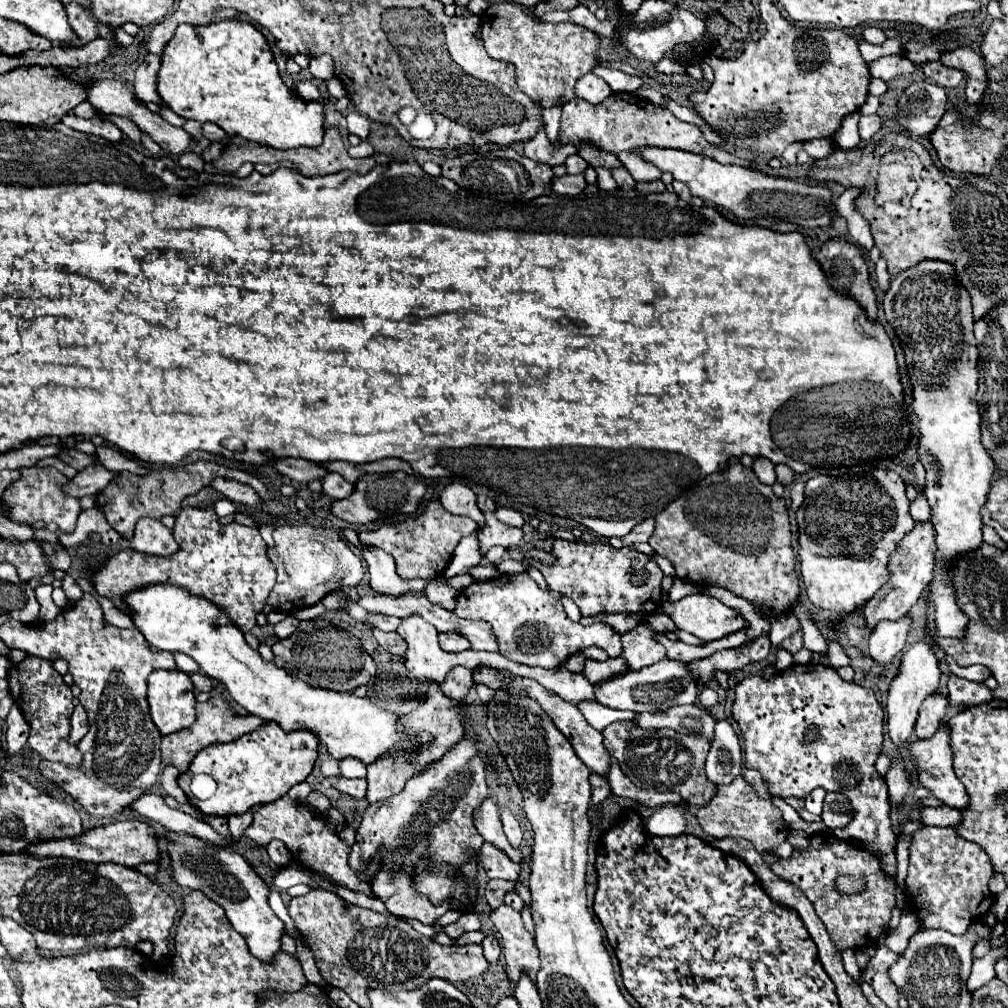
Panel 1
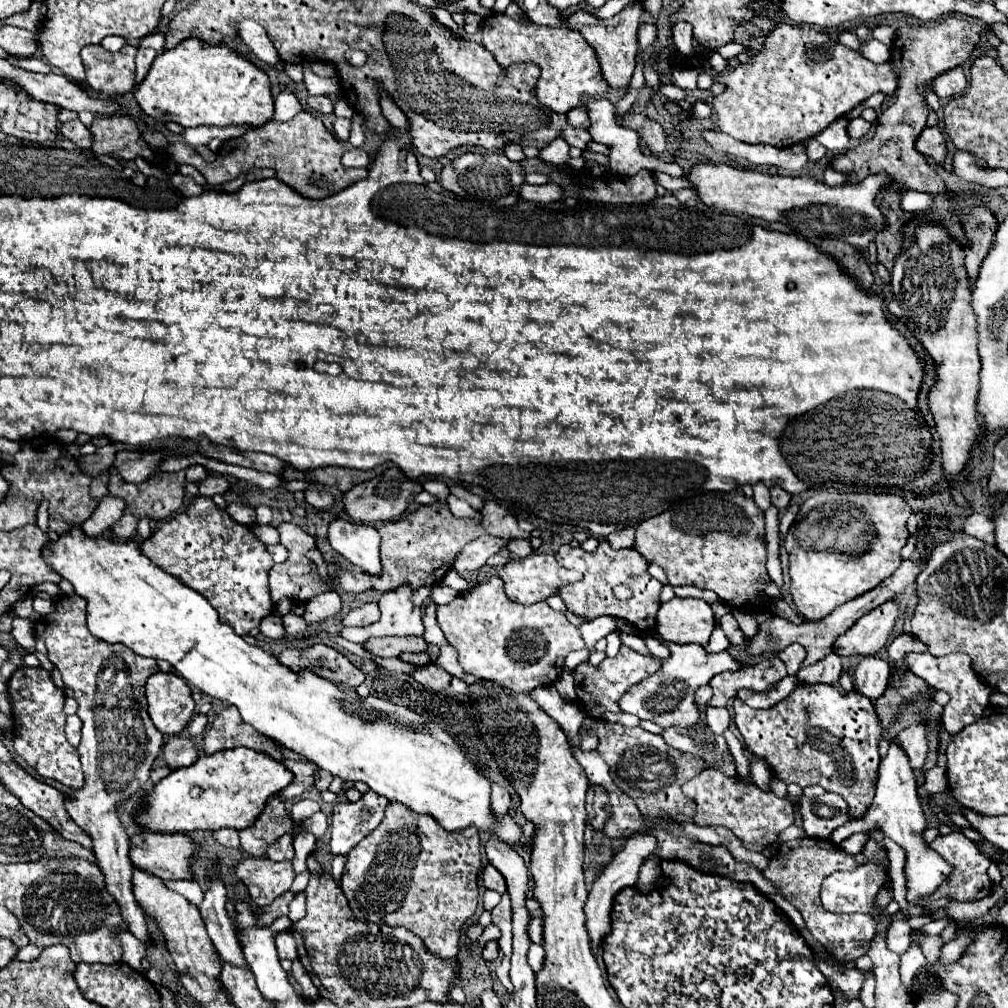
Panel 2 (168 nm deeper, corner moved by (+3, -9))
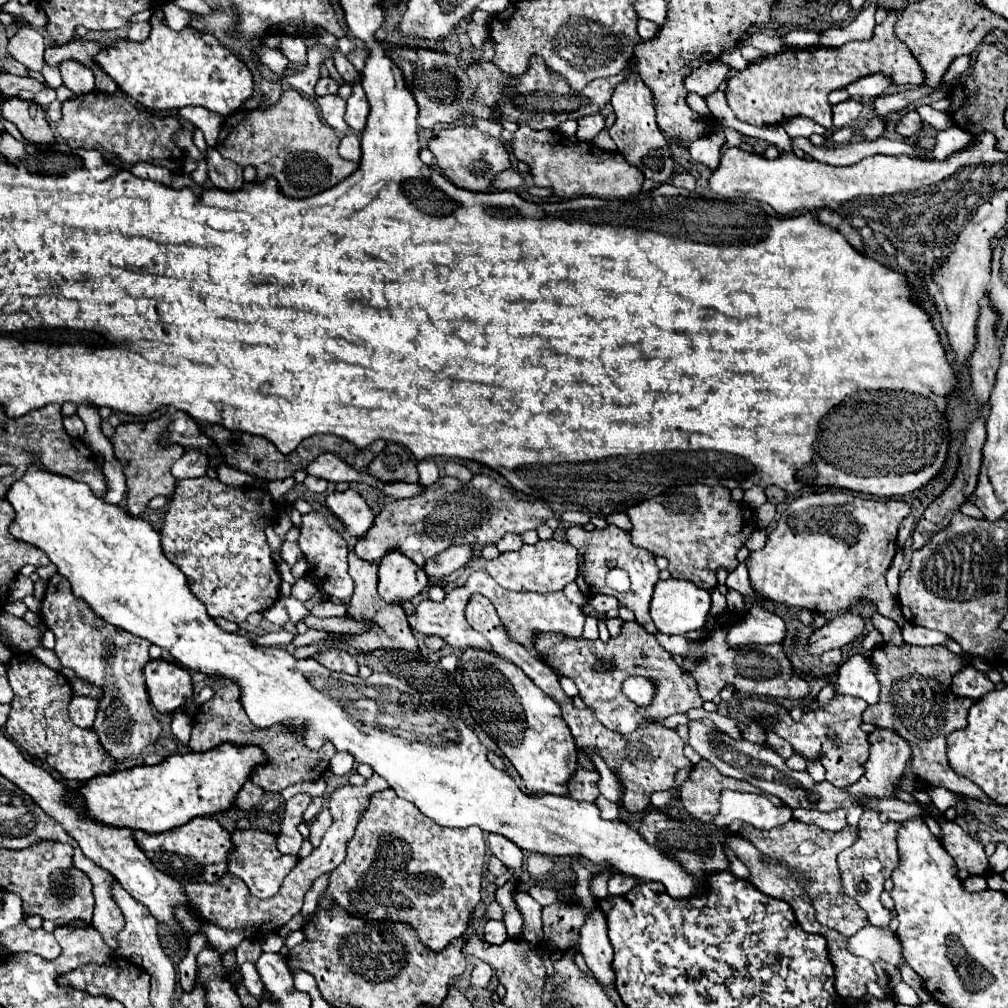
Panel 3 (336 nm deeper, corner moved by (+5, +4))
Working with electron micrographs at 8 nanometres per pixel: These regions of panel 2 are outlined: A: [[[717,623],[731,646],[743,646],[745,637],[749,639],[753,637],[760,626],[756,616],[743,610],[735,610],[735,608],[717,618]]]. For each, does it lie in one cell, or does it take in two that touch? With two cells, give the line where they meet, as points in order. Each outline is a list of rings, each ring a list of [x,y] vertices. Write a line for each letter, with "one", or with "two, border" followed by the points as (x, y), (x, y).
A: two, border (731, 610), (738, 627), (746, 636)

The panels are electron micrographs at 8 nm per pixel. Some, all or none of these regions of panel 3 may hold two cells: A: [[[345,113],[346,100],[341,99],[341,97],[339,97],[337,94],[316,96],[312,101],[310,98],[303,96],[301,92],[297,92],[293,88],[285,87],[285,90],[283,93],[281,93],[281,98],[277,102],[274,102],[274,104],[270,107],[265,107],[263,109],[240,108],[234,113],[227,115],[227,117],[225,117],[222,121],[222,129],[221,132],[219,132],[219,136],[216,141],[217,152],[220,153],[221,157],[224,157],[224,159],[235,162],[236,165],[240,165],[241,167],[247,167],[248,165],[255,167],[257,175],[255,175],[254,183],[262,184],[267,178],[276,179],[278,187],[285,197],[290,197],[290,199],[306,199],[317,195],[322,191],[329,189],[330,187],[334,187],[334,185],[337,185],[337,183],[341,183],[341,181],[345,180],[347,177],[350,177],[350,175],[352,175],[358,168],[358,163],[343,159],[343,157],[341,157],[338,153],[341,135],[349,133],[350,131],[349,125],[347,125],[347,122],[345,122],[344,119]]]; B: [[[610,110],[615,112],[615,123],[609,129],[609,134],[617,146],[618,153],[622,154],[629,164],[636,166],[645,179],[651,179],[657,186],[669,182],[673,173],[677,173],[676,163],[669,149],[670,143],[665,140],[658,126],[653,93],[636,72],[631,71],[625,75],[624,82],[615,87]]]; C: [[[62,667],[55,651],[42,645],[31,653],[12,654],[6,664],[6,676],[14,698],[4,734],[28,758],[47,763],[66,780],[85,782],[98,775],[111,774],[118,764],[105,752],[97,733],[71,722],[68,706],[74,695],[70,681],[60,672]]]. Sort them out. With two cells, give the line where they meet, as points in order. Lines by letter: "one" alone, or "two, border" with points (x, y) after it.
A: two, border (313, 101), (319, 117), (340, 135)
B: one
C: two, border (30, 654), (34, 654), (44, 664), (59, 672)

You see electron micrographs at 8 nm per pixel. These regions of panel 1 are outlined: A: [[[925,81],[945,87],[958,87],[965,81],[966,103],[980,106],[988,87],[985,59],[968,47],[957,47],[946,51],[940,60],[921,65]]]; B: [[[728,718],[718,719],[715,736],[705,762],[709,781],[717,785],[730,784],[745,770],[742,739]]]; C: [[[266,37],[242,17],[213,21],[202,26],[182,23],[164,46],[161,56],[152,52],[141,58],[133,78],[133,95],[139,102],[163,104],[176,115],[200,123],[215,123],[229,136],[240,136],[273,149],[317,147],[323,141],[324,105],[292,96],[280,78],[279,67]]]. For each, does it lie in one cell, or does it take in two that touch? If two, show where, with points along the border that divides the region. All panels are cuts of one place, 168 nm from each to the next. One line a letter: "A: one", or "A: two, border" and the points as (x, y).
A: two, border (938, 60), (948, 66), (958, 68), (965, 75), (965, 80)
B: one
C: two, border (161, 56), (155, 88), (163, 103)

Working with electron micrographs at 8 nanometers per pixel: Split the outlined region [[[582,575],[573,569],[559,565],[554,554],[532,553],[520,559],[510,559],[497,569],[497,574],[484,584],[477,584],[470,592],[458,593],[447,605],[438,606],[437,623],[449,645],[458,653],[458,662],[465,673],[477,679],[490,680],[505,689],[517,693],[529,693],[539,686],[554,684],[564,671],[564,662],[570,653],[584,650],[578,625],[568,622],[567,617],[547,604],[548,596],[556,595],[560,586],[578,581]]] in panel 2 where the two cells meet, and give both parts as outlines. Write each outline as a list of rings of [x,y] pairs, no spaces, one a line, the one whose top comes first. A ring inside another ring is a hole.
[[[538,552],[524,558],[510,559],[507,564],[497,569],[497,574],[504,582],[508,598],[522,605],[546,601],[548,596],[556,595],[560,586],[568,585],[582,578],[577,570],[567,569],[559,565],[554,554]]]
[[[498,574],[484,584],[477,584],[470,592],[458,593],[449,604],[438,606],[437,623],[449,645],[457,650],[458,662],[465,673],[517,693],[554,684],[564,671],[570,653],[586,647],[578,625],[568,622],[547,601],[522,605],[509,599]]]

